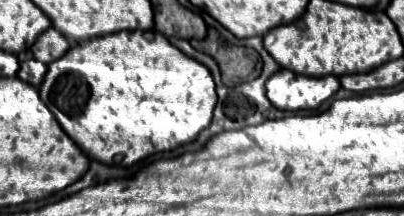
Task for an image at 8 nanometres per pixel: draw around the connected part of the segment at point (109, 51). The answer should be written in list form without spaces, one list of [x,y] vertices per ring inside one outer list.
[[[122,30],[122,32],[116,32],[116,34],[108,34],[108,36],[100,36],[100,38],[94,38],[94,40],[86,40],[86,42],[78,42],[74,44],[62,58],[58,58],[56,62],[48,64],[48,72],[44,76],[44,82],[40,84],[40,100],[50,108],[50,112],[56,116],[56,120],[60,122],[60,126],[64,128],[64,132],[82,148],[82,152],[86,152],[92,160],[98,160],[98,162],[104,162],[108,166],[132,166],[134,162],[140,162],[142,158],[154,154],[154,152],[166,152],[166,150],[172,150],[184,142],[192,142],[196,140],[196,136],[210,126],[212,122],[212,112],[214,112],[214,106],[216,106],[216,84],[212,80],[212,74],[210,70],[196,62],[194,58],[186,56],[184,52],[180,52],[176,46],[172,46],[168,42],[166,36],[158,34],[156,30]]]

